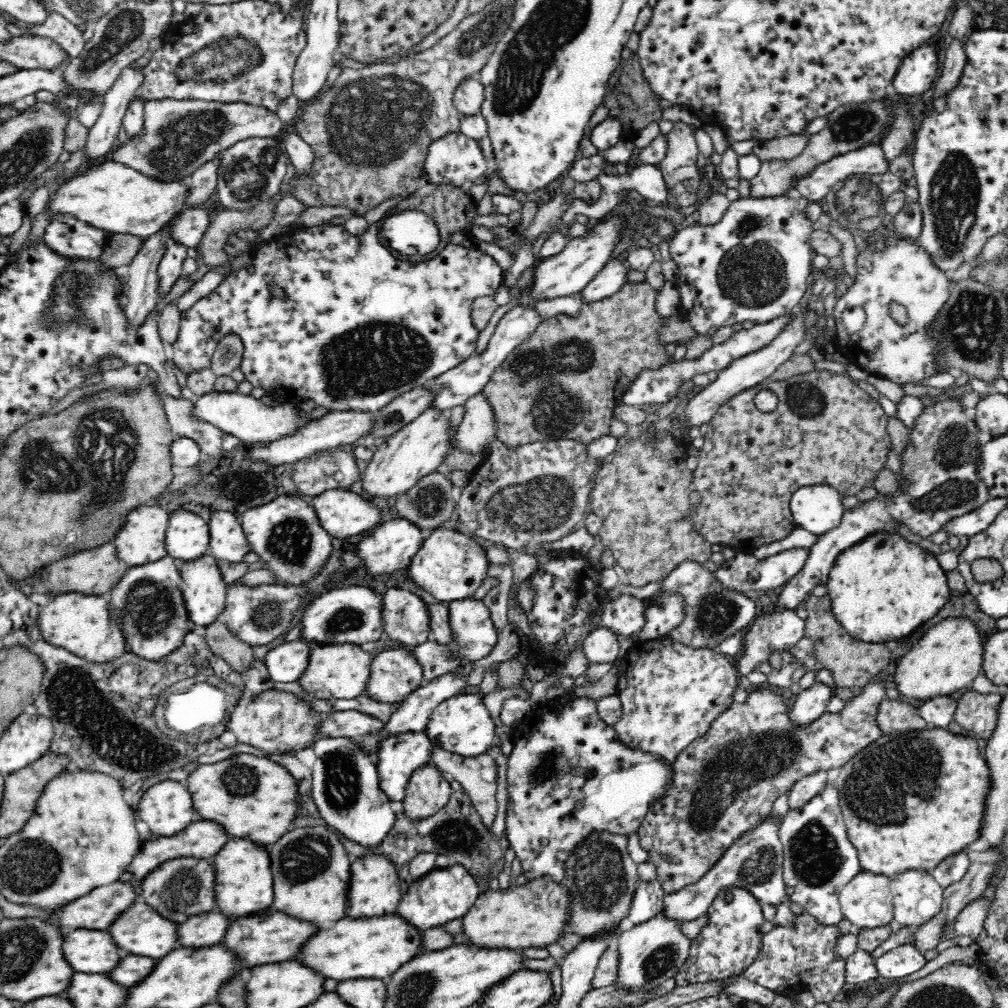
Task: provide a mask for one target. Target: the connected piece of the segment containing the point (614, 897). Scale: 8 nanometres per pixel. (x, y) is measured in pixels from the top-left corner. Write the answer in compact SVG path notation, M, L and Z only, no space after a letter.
M596 830L568 859L563 882L571 889L575 900L571 924L567 930L578 934L581 940L590 938L602 929L615 927L627 915L636 884L640 881L636 869L638 864L630 857L626 849L627 842L628 837L621 834Z

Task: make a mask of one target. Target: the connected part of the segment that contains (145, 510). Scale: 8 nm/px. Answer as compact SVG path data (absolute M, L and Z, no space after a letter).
M150 503L132 510L122 522L120 532L116 534L113 543L118 547L119 557L129 567L151 563L168 556L167 530L171 513L160 504Z

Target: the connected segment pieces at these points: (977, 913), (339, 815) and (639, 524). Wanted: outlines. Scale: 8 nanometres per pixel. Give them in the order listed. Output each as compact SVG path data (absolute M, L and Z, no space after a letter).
M980 896L972 904L966 906L956 917L952 925L953 934L956 936L955 945L966 948L977 943L979 934L983 931L983 922L989 911L990 900Z
M325 736L315 741L313 750L316 761L312 768L312 799L327 826L340 832L345 839L354 840L362 846L375 846L376 844L379 846L395 821L394 810L392 810L393 801L384 793L380 785L379 753L375 748L366 751L363 745L363 739L352 736Z
M660 431L660 442L654 446L643 444L644 434L630 439L618 452L612 453L594 475L589 507L598 513L603 523L598 535L604 547L611 550L620 568L626 574L626 581L634 586L649 582L661 582L684 562L704 564L708 562L712 543L696 530L691 518L694 511L689 495L692 492L693 472L686 465L689 449L679 435L672 431Z

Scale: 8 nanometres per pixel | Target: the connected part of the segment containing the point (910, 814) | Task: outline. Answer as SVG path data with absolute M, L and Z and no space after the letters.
M932 727L923 732L904 732L882 736L882 739L876 740L876 743L870 744L862 752L858 752L854 758L848 760L834 772L831 785L838 789L844 822L847 824L848 838L857 850L862 871L891 878L908 869L924 869L930 872L943 858L966 850L966 847L977 839L981 814L984 812L984 798L989 789L989 768L980 751L976 740L967 737L964 733L958 735L947 729Z

